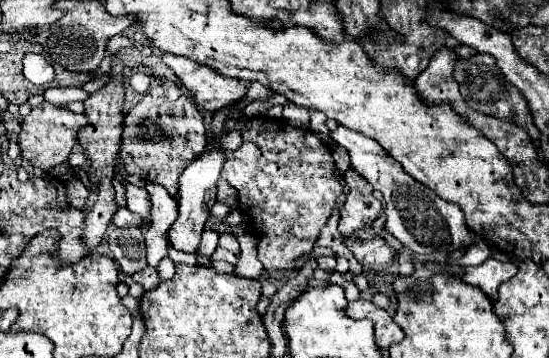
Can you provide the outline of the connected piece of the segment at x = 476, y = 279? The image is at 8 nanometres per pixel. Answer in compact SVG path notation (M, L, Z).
M489 257L481 263L481 267L475 267L475 269L469 269L465 273L465 281L469 285L475 285L475 287L481 287L491 299L497 297L497 287L511 279L513 273L517 273L517 267L513 263L501 263L497 261L495 257Z

